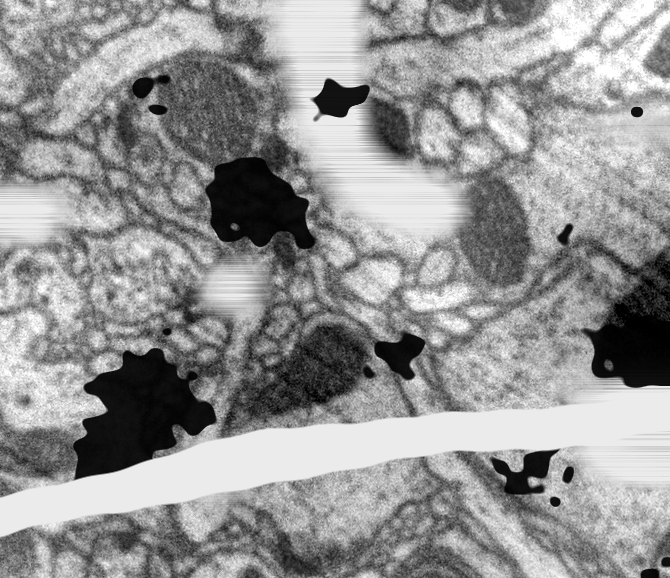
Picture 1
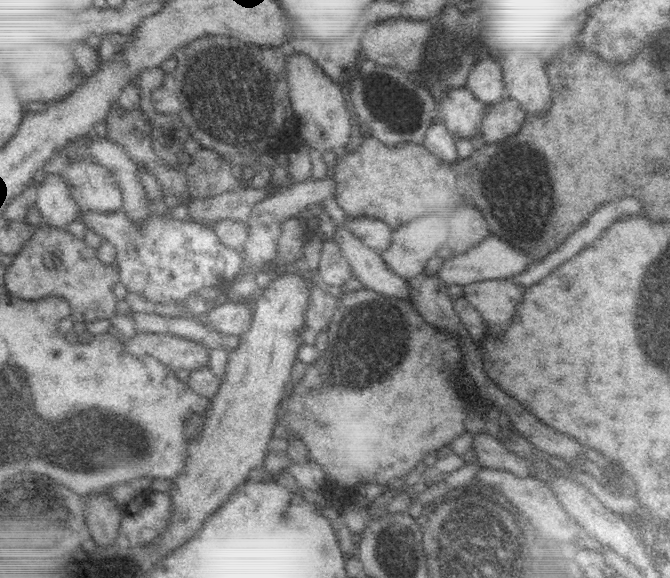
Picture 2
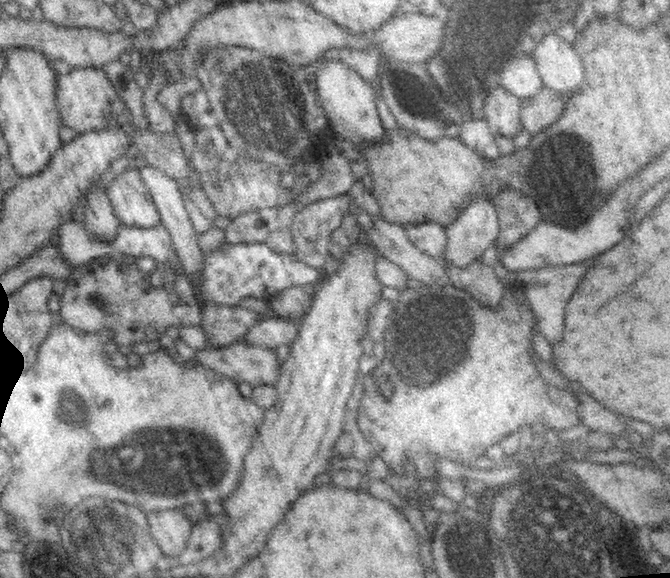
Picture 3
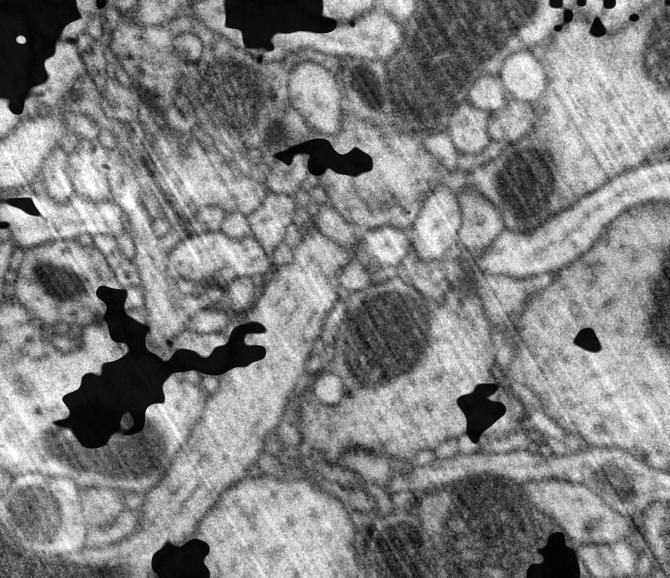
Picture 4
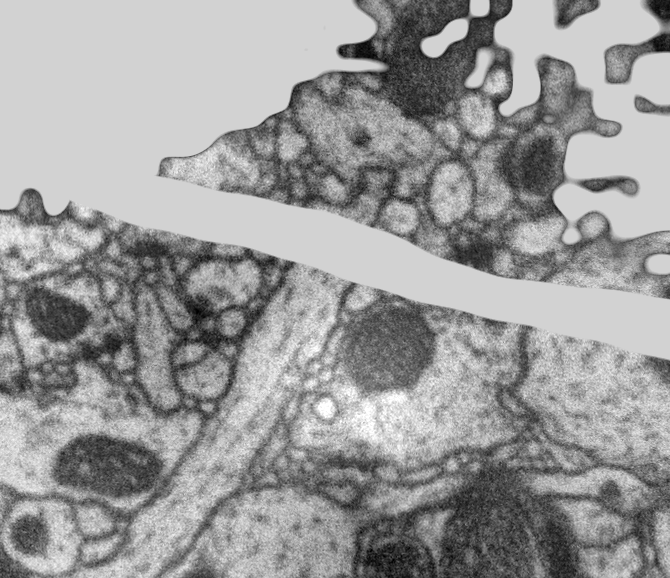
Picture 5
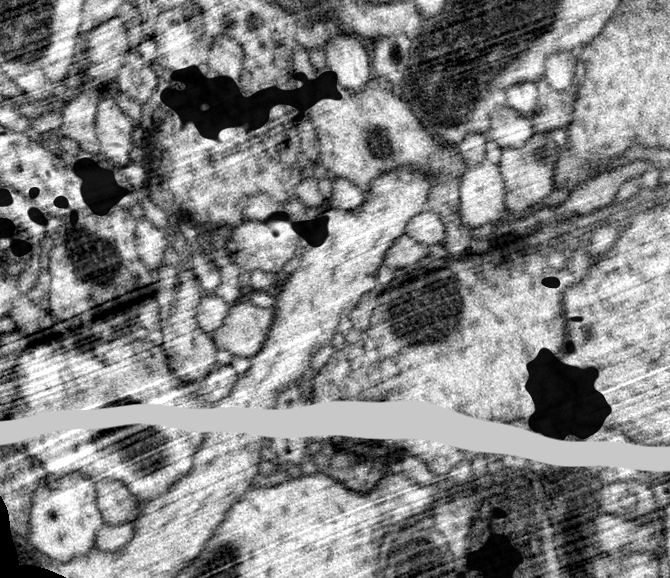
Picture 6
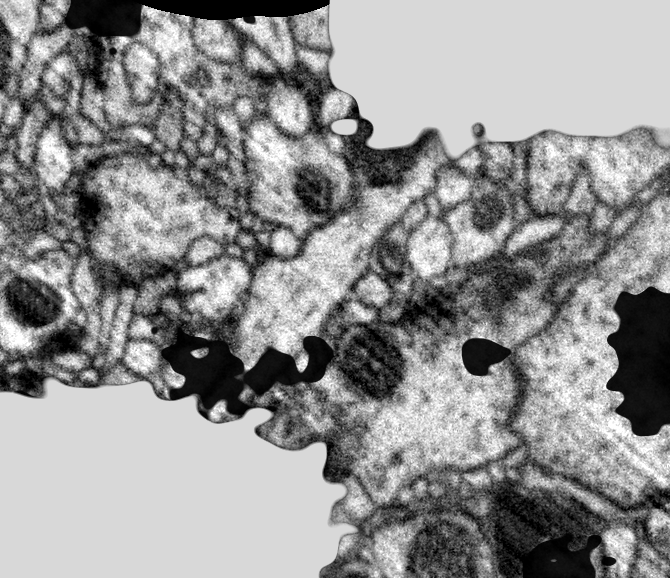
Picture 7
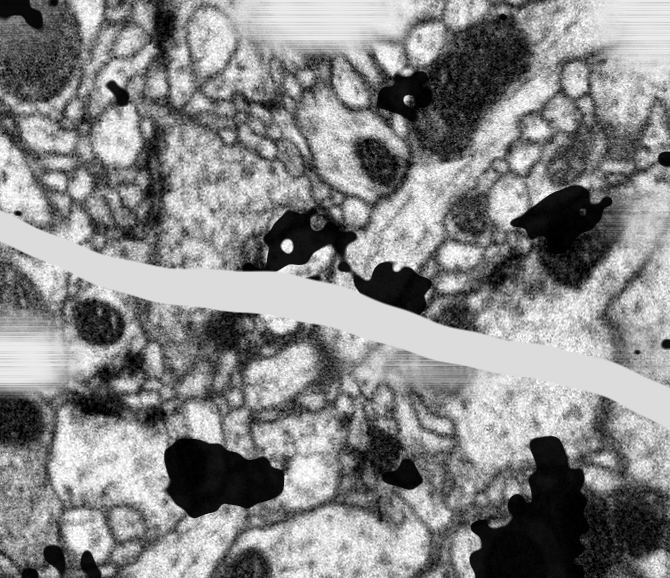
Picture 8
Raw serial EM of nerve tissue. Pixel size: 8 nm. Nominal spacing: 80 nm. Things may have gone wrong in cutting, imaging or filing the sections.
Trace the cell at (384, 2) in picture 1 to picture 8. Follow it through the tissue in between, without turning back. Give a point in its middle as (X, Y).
(425, 45)

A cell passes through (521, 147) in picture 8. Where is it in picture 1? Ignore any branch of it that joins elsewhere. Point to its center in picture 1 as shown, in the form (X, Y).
(438, 135)

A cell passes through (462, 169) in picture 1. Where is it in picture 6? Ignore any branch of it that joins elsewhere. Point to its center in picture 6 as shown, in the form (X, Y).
(555, 108)

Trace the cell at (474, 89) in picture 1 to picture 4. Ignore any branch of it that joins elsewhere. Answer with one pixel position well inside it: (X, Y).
(488, 94)

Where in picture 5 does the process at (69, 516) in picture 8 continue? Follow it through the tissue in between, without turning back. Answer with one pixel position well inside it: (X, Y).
(40, 535)

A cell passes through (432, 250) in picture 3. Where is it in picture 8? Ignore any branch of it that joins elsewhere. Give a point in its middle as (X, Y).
(452, 256)

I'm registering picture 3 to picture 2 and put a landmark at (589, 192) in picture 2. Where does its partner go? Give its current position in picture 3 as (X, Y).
(630, 174)

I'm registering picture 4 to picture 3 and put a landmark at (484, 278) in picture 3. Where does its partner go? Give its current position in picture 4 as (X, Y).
(435, 284)

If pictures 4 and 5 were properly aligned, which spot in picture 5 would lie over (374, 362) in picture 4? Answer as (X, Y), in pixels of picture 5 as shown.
(370, 376)

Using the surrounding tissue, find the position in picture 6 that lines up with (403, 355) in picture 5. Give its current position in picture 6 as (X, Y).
(430, 319)

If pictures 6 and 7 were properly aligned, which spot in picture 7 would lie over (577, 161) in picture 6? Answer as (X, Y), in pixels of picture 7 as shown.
(520, 222)

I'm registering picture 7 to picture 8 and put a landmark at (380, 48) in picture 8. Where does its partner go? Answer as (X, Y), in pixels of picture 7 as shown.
(321, 58)

